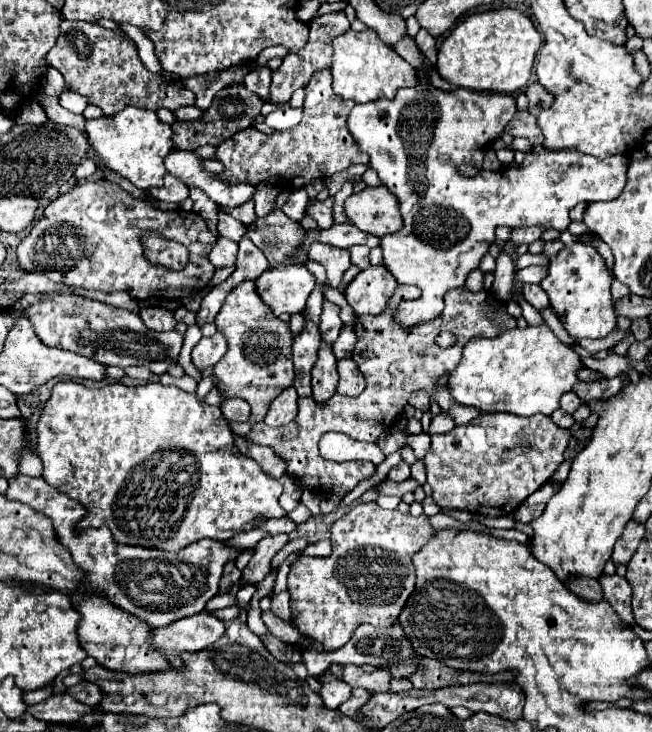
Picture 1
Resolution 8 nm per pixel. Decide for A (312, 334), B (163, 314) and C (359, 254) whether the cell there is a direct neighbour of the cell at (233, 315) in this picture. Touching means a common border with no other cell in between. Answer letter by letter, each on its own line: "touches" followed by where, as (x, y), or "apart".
A: touches (292, 363)
B: apart
C: apart

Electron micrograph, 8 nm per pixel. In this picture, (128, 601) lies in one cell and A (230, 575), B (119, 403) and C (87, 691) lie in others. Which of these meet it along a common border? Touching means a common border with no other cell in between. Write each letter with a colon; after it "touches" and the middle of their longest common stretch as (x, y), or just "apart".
A: touches (222, 574)
B: touches (110, 530)
C: apart

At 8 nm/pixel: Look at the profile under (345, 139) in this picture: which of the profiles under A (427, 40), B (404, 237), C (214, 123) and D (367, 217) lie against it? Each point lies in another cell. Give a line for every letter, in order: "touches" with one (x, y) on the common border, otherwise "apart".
A: apart
B: touches (353, 137)
C: touches (234, 134)
D: apart

